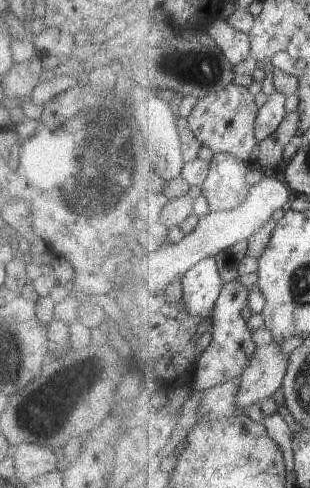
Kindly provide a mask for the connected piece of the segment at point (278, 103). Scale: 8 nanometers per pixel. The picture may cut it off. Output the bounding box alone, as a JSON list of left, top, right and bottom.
[256,90,288,142]

